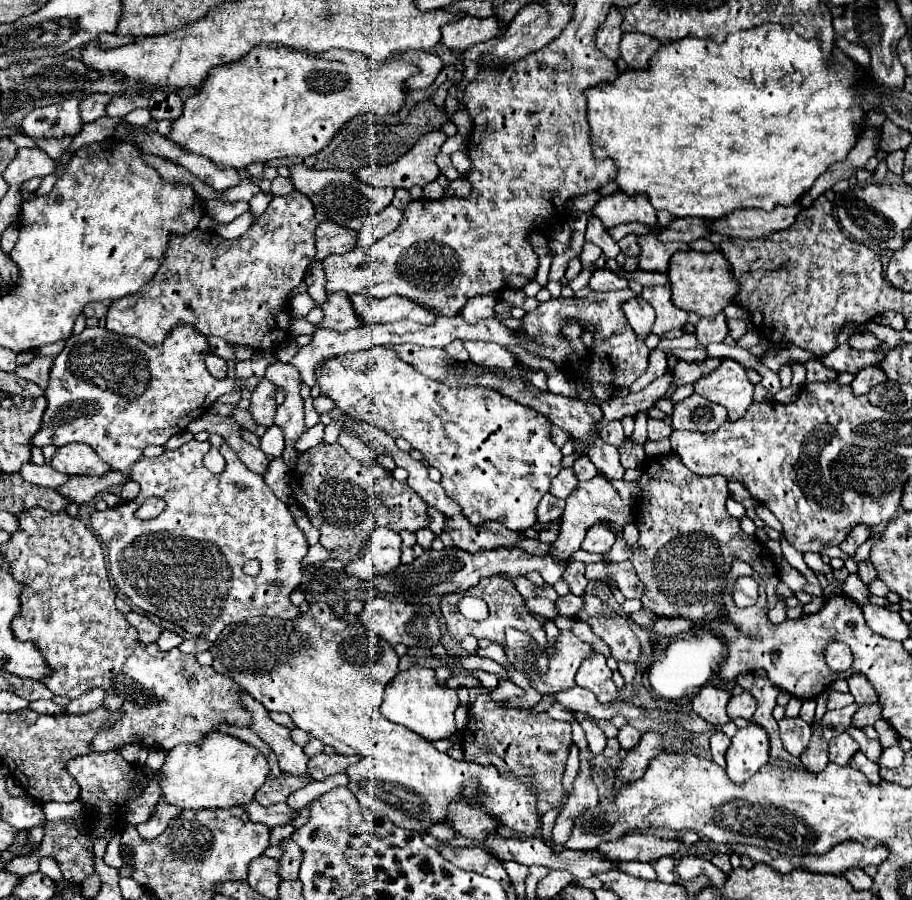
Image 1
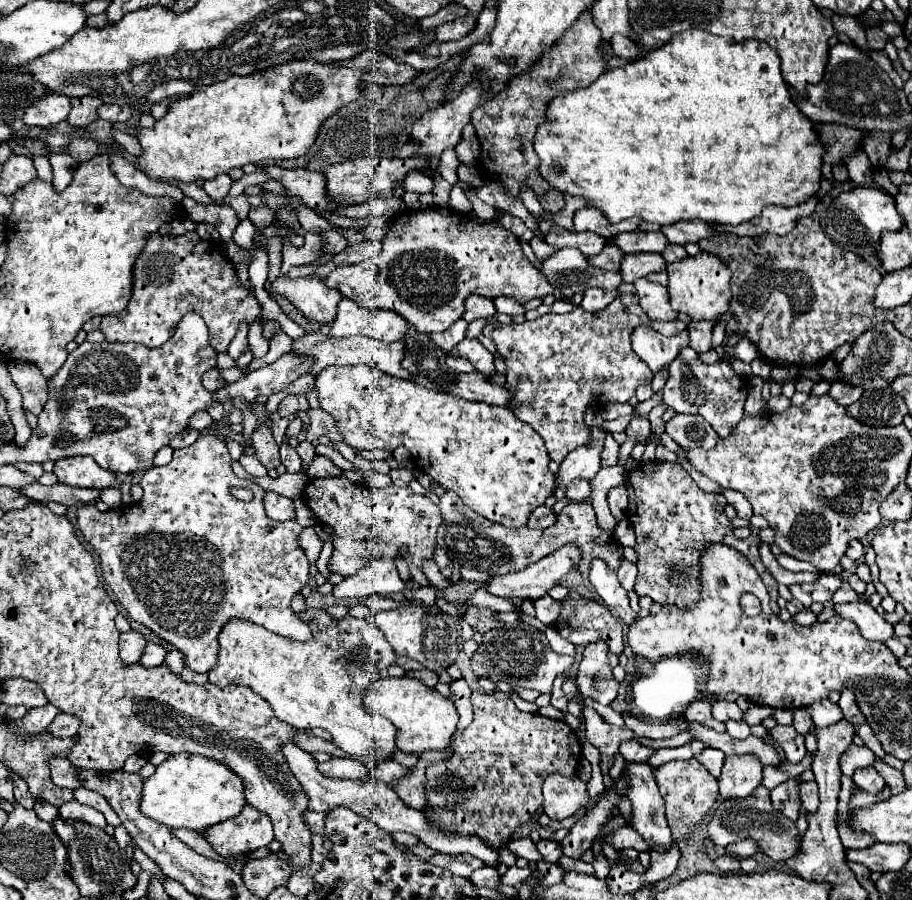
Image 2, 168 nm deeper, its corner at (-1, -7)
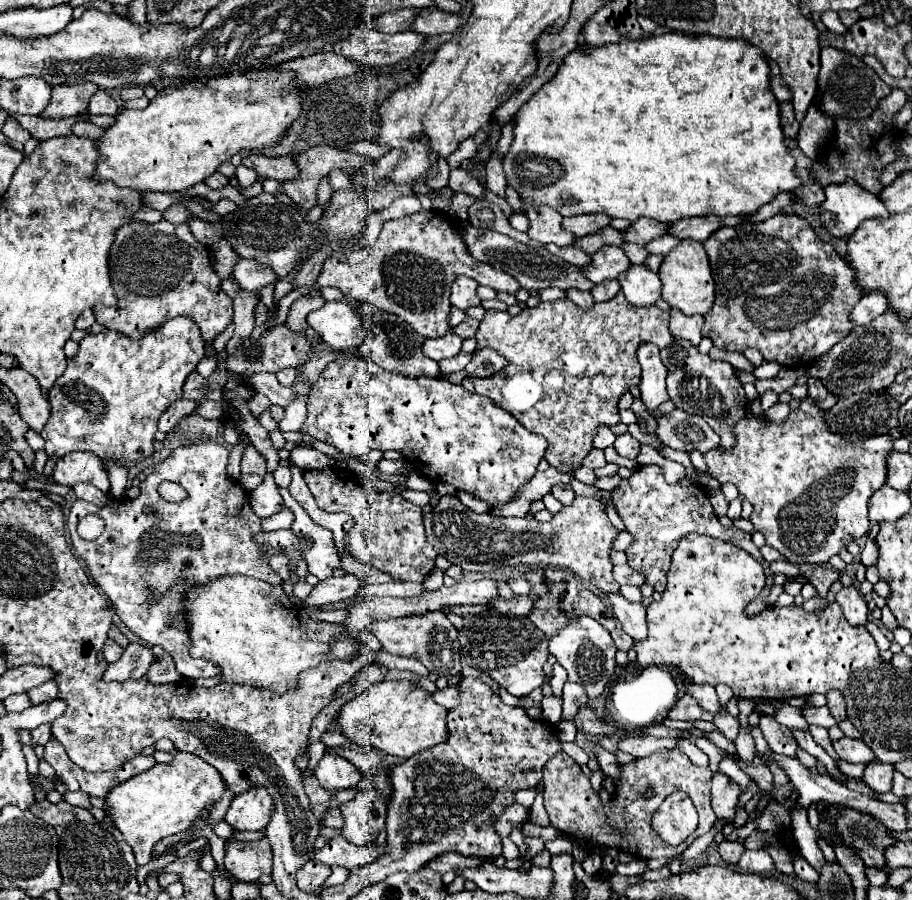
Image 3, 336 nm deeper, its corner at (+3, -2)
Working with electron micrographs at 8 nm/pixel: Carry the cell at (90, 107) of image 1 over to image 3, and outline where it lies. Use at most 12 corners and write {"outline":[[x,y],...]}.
{"outline":[[96,84],[52,88],[48,118],[78,116],[88,110]]}

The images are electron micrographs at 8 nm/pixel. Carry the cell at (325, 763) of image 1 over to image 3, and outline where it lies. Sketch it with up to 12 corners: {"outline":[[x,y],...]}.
{"outline":[[336,754],[314,770],[326,790],[356,788],[360,770]]}

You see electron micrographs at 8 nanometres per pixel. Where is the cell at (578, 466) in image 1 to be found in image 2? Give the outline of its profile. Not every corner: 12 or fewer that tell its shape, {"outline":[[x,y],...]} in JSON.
{"outline":[[576,479],[566,487],[566,499],[590,497],[590,481]]}

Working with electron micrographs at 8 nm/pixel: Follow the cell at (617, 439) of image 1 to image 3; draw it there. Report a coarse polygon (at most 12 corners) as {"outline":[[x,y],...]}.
{"outline":[[592,448],[582,466],[592,470],[606,466],[604,450]]}

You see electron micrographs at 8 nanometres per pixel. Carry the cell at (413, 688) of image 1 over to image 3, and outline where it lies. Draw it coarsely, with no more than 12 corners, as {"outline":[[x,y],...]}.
{"outline":[[410,680],[346,702],[352,742],[410,758],[448,738],[446,708]]}

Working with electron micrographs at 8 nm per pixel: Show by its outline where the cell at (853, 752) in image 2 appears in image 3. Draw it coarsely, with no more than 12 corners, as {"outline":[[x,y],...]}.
{"outline":[[854,738],[834,742],[846,762],[872,762],[874,752]]}

